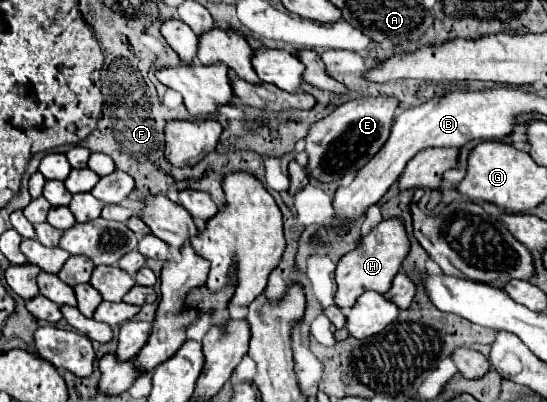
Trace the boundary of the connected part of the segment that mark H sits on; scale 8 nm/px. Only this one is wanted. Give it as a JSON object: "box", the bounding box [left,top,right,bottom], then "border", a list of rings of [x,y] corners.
{"box":[335,217,411,309],"border":[[[393,217],[393,219],[385,219],[381,221],[369,235],[361,237],[359,245],[349,251],[347,255],[343,255],[337,263],[337,271],[335,271],[335,281],[337,281],[337,295],[335,295],[335,303],[341,309],[353,307],[355,301],[359,299],[359,295],[363,295],[365,291],[377,291],[377,293],[387,293],[387,289],[393,283],[393,277],[399,273],[403,259],[407,257],[411,249],[411,241],[407,237],[403,219]]]}

